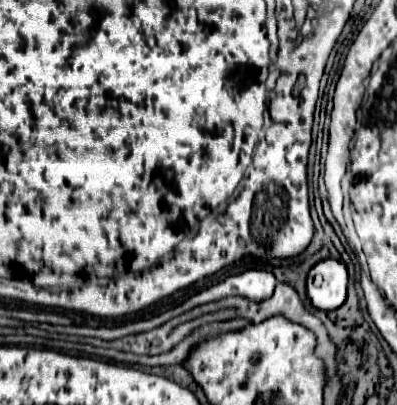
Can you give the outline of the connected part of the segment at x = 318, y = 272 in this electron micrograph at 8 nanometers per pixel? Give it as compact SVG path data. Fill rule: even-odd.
M325 259L307 275L307 297L315 309L333 311L347 297L347 269L341 261Z

